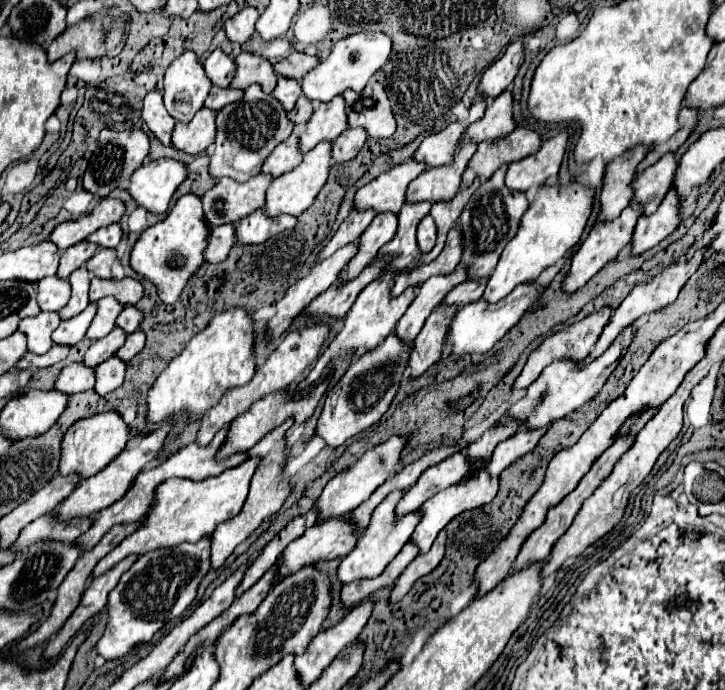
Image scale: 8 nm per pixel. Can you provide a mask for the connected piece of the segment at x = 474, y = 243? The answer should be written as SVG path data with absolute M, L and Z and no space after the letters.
M502 166L490 180L482 182L460 214L458 226L462 228L462 264L468 272L468 278L488 278L492 274L504 246L516 236L520 218L528 210L526 194L508 190L504 186L504 174L506 166Z

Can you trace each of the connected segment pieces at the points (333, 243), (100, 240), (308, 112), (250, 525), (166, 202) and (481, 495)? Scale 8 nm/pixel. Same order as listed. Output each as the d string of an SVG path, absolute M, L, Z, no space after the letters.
M352 210L350 214L348 214L348 218L342 222L342 226L338 228L338 232L328 240L328 244L318 252L318 256L316 256L316 264L318 262L322 262L324 258L328 258L328 256L332 256L338 248L342 248L342 246L346 246L346 244L350 244L350 242L356 242L358 238L360 238L360 234L370 226L370 222L372 222L372 218L376 216L376 212L372 212L372 210L366 210L366 212L356 212L356 210Z
M118 222L112 224L112 226L104 226L104 228L100 228L100 230L96 230L94 234L88 236L90 242L94 242L102 248L116 248L120 238L122 238L122 226Z
M300 96L298 102L296 102L296 108L294 108L296 114L288 114L288 116L290 116L290 120L292 120L294 124L306 124L308 118L312 116L312 110L314 110L314 108L312 108L312 102L308 102L308 98Z
M292 420L284 422L282 426L278 426L276 430L272 430L268 436L264 436L252 450L246 452L248 458L260 458L260 466L256 468L256 472L254 472L254 476L252 476L250 492L248 492L248 498L246 498L246 504L244 504L242 512L236 514L234 518L222 522L222 524L214 530L214 534L210 536L210 540L212 540L212 556L210 556L210 560L212 560L212 570L220 568L220 566L226 562L226 558L234 552L234 548L236 548L240 542L244 542L244 540L262 524L264 518L274 516L274 514L280 510L280 506L284 504L284 500L288 498L290 486L278 488L278 484L282 482L282 468L284 468L284 444L286 444L284 432L286 432L290 426L292 426Z
M160 158L142 164L130 180L130 194L148 212L164 214L170 206L170 198L176 188L188 178L188 168L184 162L174 158Z
M482 470L474 480L468 480L464 484L458 484L458 486L450 486L446 490L440 490L436 496L432 496L430 500L426 500L416 512L420 514L420 522L416 526L416 530L412 532L410 536L410 542L416 542L418 550L424 554L430 550L434 538L438 536L438 532L458 514L462 514L464 510L470 510L470 508L478 508L478 506L484 506L488 502L494 500L498 492L498 478L490 478L488 476L488 470Z

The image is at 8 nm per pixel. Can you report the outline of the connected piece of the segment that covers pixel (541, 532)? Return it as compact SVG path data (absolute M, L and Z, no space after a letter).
M652 408L652 410L648 410L648 412L644 412L642 416L640 416L640 420L636 422L636 426L632 426L632 430L630 430L630 436L624 436L624 438L618 438L608 450L604 450L604 454L592 464L592 470L580 480L580 484L560 502L560 504L556 504L554 508L550 508L548 510L548 516L546 516L546 522L540 526L540 528L536 528L530 536L528 536L528 542L524 542L524 546L522 546L522 550L520 550L520 554L518 554L518 558L516 558L516 562L514 562L514 570L522 570L524 566L528 566L528 564L536 564L536 562L546 562L546 558L550 556L550 550L552 550L552 546L556 544L556 540L572 526L572 522L574 522L574 516L578 514L578 510L582 508L582 504L584 504L584 500L586 498L590 498L592 494L594 494L594 490L600 486L600 482L604 482L604 478L608 478L608 474L612 472L612 466L620 460L620 456L632 446L632 442L634 442L634 436L640 432L640 428L648 422L648 418L652 418L654 416L654 412L656 412L656 408Z

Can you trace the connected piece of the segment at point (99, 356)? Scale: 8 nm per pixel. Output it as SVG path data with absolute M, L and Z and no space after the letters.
M114 328L106 338L100 338L96 342L92 342L92 346L88 348L88 352L84 356L84 364L88 364L88 366L102 364L104 360L108 360L112 354L116 354L124 346L126 336L128 334L124 334L124 330Z

